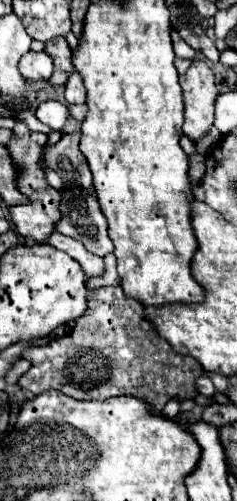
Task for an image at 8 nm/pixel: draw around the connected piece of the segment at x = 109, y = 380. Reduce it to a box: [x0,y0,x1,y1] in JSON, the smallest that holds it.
[20,286,204,412]

